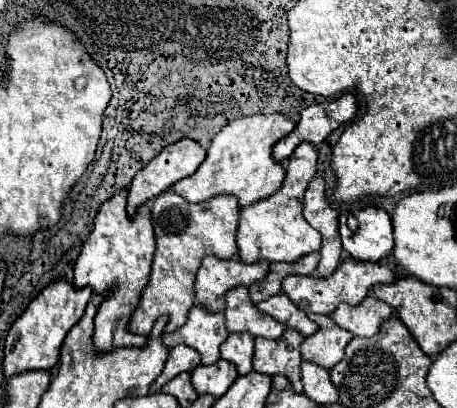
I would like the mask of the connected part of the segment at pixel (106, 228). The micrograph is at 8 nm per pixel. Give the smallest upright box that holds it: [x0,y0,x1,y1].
[72,190,156,354]

